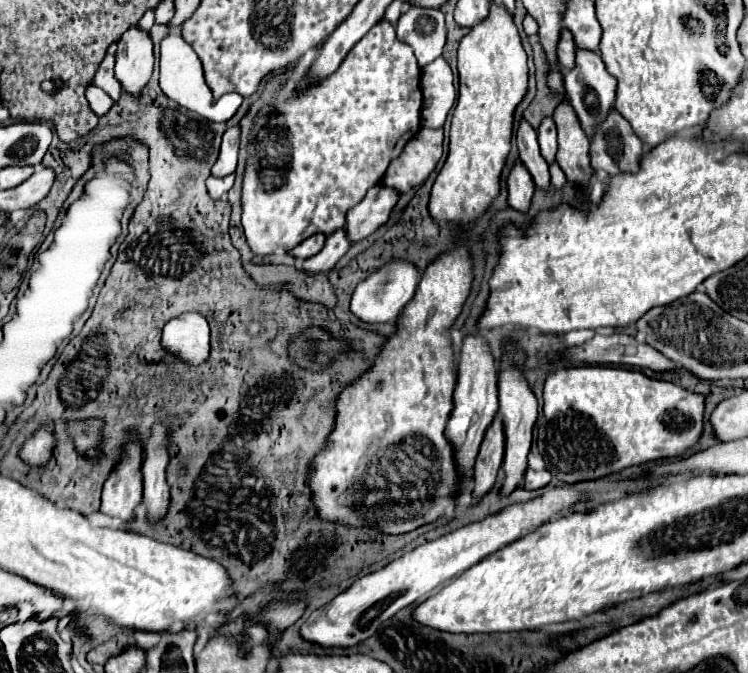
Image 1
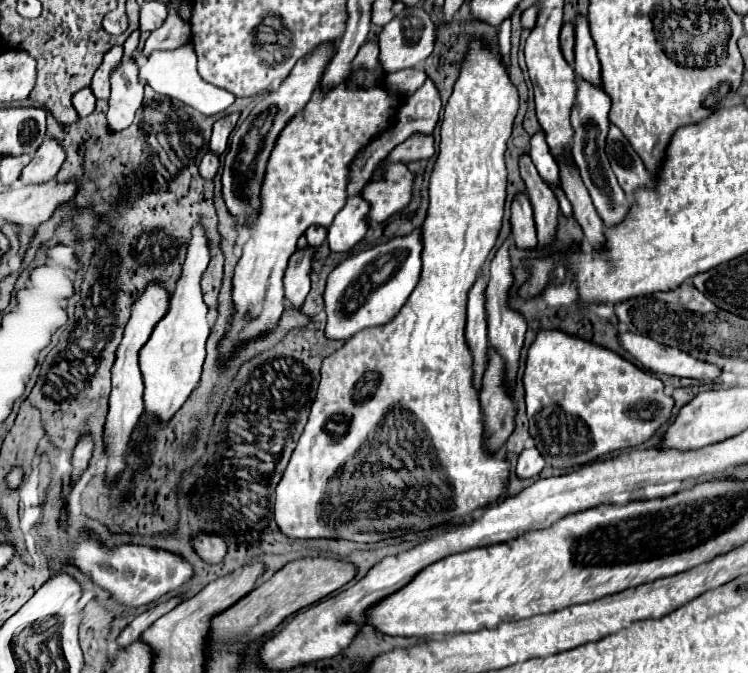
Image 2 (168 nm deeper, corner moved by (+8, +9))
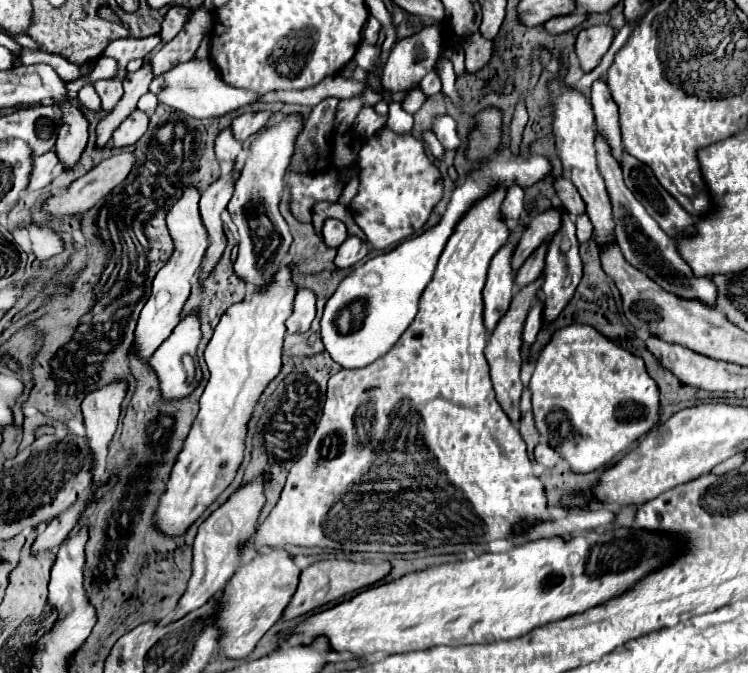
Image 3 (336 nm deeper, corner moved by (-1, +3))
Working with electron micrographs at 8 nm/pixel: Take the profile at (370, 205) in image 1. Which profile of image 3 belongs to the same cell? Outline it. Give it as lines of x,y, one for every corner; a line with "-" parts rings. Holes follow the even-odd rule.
350,234
338,248
336,254
336,266
338,268
350,268
354,266
358,260
362,260
368,254
368,242
360,240
358,236

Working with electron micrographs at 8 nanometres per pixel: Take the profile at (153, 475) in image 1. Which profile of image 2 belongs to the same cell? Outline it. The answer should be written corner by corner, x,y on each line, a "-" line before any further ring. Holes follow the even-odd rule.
197,222
191,230
191,240
187,244
187,258
183,262
181,276
177,280
175,292
169,302
169,312
155,326
151,338
139,352
139,366
145,380
145,412
155,412
161,420
169,420
173,412
181,408
181,404
189,398
193,388
199,384
201,366
205,360
205,342
209,336
207,322
207,306
201,294
201,276
209,266
211,250
209,238
201,222

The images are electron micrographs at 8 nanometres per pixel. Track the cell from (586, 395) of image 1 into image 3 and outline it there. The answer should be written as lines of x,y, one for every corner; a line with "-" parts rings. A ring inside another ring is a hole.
572,324
554,332
536,360
530,392
534,422
540,436
546,436
548,444
560,454
560,458
568,462
576,474
586,474
612,462
618,454
624,454
640,436
648,434
656,424
660,424
658,386
648,376
642,358
616,346
594,328
584,324

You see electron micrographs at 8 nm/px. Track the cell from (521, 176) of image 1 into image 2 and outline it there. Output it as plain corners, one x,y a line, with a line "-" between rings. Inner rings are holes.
517,194
511,204
511,238
521,250
533,250
537,246
533,208
525,194

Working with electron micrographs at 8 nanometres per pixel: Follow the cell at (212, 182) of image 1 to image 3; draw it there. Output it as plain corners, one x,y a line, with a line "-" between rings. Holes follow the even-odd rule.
224,128
216,138
216,158
220,162
222,174
228,174
228,170
232,170
234,160
238,158
240,152
242,152
242,142
236,142
232,138
230,128

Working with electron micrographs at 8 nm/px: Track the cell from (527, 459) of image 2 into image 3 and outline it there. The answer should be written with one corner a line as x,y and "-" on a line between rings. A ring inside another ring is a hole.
538,444
534,448
534,460
546,468
552,468
554,466
554,460
556,460
556,452
548,446
548,444

